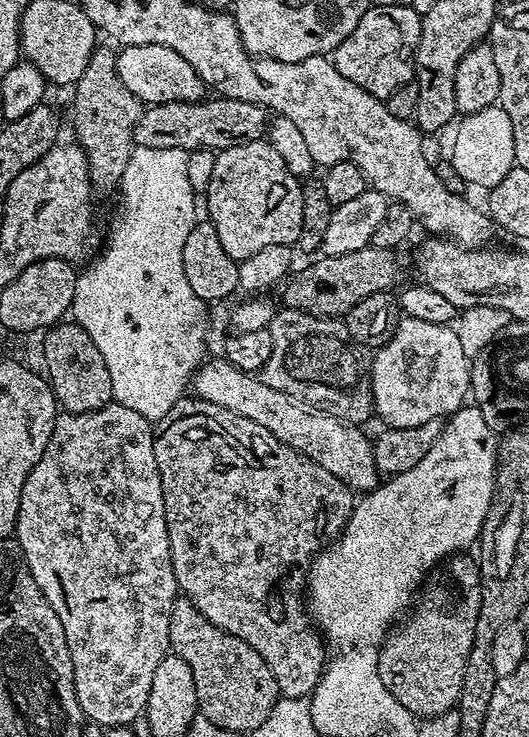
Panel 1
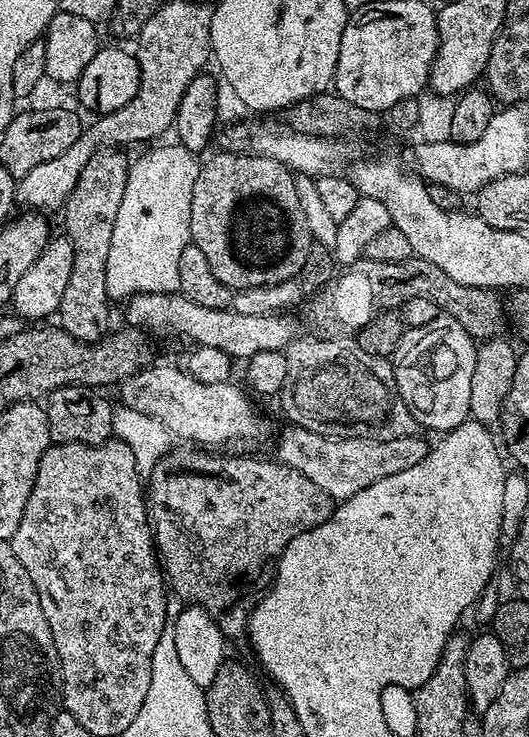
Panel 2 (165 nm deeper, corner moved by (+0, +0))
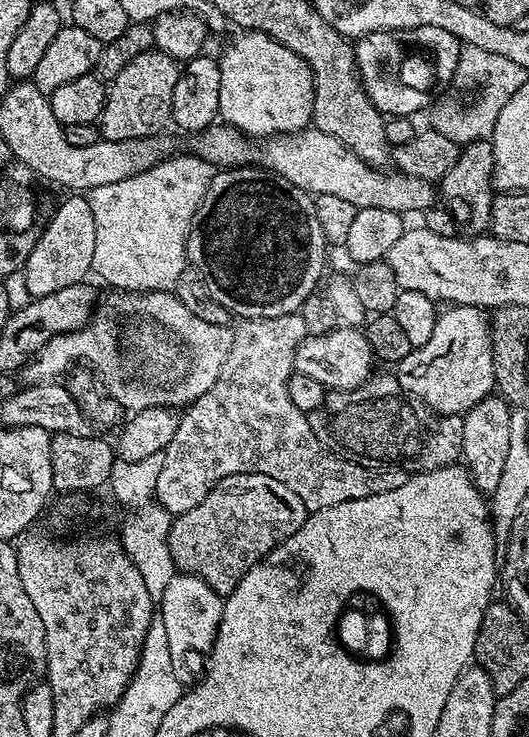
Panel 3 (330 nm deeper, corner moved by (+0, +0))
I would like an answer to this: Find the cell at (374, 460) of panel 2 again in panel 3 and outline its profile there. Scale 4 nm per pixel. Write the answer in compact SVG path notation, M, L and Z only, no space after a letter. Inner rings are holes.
M299 312L282 314L282 318L241 319L237 324L240 325L232 328L230 354L226 354L226 362L222 362L218 382L214 382L214 386L210 386L202 398L183 409L178 430L174 430L174 438L170 438L163 450L164 461L155 469L154 473L158 476L155 499L165 512L173 517L189 512L198 506L198 502L202 502L202 498L206 498L215 484L222 482L222 478L238 474L266 474L266 478L278 478L280 488L302 498L309 513L326 506L338 506L338 502L398 490L398 486L408 480L410 474L404 468L388 466L376 470L380 472L371 472L368 469L371 467L355 459L333 454L314 434L306 413L290 402L288 380L294 371L294 354L304 337L309 335L306 322L302 322Z

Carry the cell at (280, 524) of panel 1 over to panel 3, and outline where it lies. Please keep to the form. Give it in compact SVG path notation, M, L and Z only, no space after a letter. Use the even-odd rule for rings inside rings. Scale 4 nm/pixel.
M266 474L222 478L198 506L172 520L168 545L176 569L202 578L221 598L230 595L245 574L298 531L310 514L302 498L279 488L278 478L266 478Z

